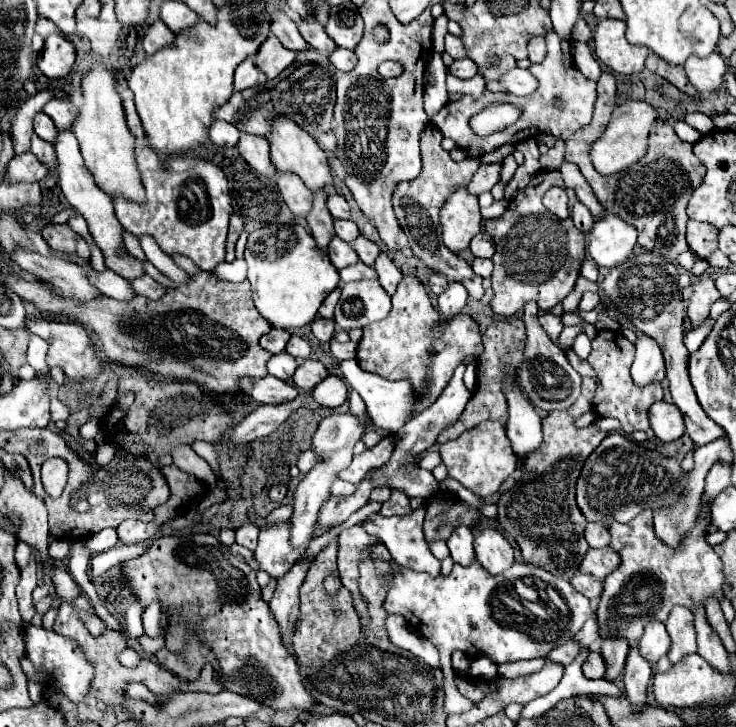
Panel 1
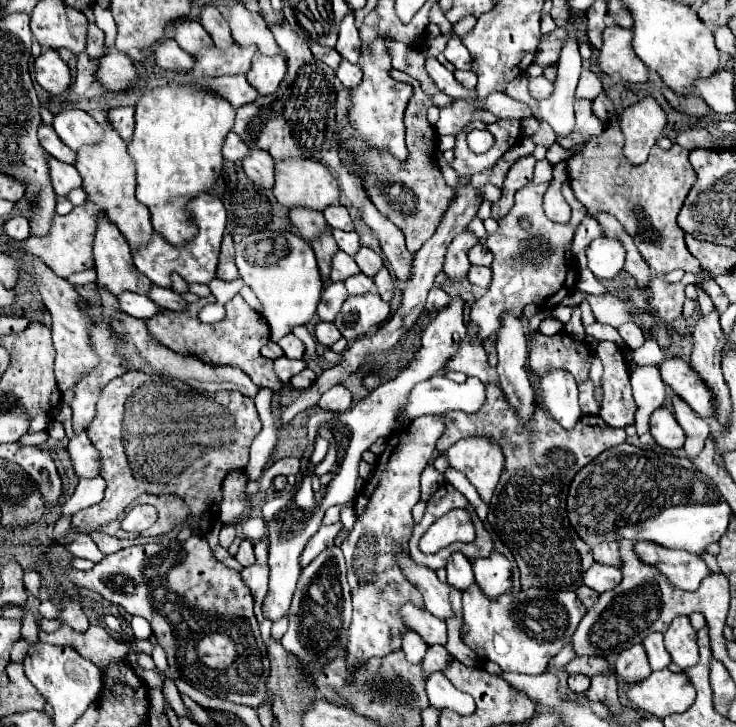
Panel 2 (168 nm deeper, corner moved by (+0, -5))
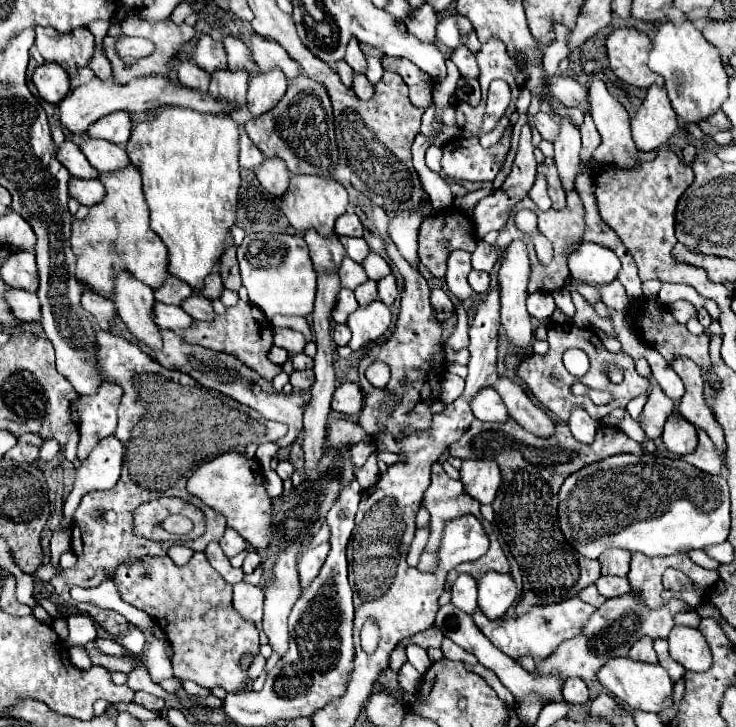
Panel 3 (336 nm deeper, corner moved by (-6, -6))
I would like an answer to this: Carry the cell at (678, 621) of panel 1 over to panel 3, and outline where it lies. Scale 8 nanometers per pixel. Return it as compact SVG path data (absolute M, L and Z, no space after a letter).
M673 627L667 643L669 643L669 655L685 669L707 671L711 667L711 649L697 629Z

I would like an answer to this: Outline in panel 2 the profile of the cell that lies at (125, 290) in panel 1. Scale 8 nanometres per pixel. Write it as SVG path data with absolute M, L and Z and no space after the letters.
M121 292L121 296L117 296L117 304L123 312L131 314L133 318L143 318L143 320L161 312L161 306L157 306L147 296L141 296L135 292Z

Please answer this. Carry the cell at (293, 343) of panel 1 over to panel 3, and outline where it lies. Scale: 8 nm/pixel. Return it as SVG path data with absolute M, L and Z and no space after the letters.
M287 327L275 329L273 331L273 341L275 341L277 347L283 347L283 349L287 349L291 353L301 353L303 347L305 347L305 343L307 343L305 337L303 337L303 333L299 333L295 329L287 329Z

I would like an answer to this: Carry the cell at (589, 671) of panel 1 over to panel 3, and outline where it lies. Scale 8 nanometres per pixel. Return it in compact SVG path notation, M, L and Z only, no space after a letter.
M567 679L563 683L563 699L571 705L583 705L589 701L587 685L581 679Z

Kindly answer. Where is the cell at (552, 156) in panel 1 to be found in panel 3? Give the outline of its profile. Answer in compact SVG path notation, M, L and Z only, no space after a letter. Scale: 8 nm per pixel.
M537 175L537 181L535 181L533 189L529 191L529 197L533 199L533 203L535 203L541 211L551 209L551 199L549 199L549 195L547 195L547 181L545 181L541 175Z

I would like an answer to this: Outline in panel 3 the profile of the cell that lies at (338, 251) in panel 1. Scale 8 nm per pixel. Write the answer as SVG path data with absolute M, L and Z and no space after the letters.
M345 257L343 265L339 269L339 279L341 279L341 285L345 289L355 289L355 287L359 287L359 285L363 285L367 281L367 273L363 271L363 267L359 263Z

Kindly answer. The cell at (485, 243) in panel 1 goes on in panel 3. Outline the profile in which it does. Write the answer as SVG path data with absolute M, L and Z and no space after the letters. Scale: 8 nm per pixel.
M479 241L479 243L477 243L477 249L475 249L473 255L471 255L473 269L489 273L489 271L493 269L493 265L497 263L497 255L499 255L497 247L493 247L493 245L485 243L485 241Z

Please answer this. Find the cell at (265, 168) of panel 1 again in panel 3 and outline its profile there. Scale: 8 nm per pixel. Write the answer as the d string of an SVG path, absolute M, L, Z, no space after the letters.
M265 159L263 165L259 165L255 169L255 175L257 175L259 183L271 195L281 197L287 191L287 185L289 185L289 169L287 169L287 165L283 165L283 161L279 161L279 159Z

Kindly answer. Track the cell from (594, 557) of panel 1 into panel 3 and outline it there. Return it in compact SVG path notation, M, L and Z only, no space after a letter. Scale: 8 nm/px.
M611 575L599 577L595 585L597 585L599 593L601 593L603 597L607 597L607 599L611 599L611 597L621 597L621 595L625 595L625 593L631 591L631 587L629 587L629 583L625 581L625 577L611 577Z

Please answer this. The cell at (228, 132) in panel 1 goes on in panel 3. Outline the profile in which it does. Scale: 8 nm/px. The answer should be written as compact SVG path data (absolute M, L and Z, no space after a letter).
M241 133L241 167L243 169L255 169L265 161L265 155L253 145L253 141L247 137L247 133Z

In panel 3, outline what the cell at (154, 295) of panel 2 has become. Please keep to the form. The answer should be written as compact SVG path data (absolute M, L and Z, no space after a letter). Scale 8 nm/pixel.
M191 295L187 301L183 301L181 309L197 321L213 321L215 319L215 311L211 307L211 301L203 295Z

